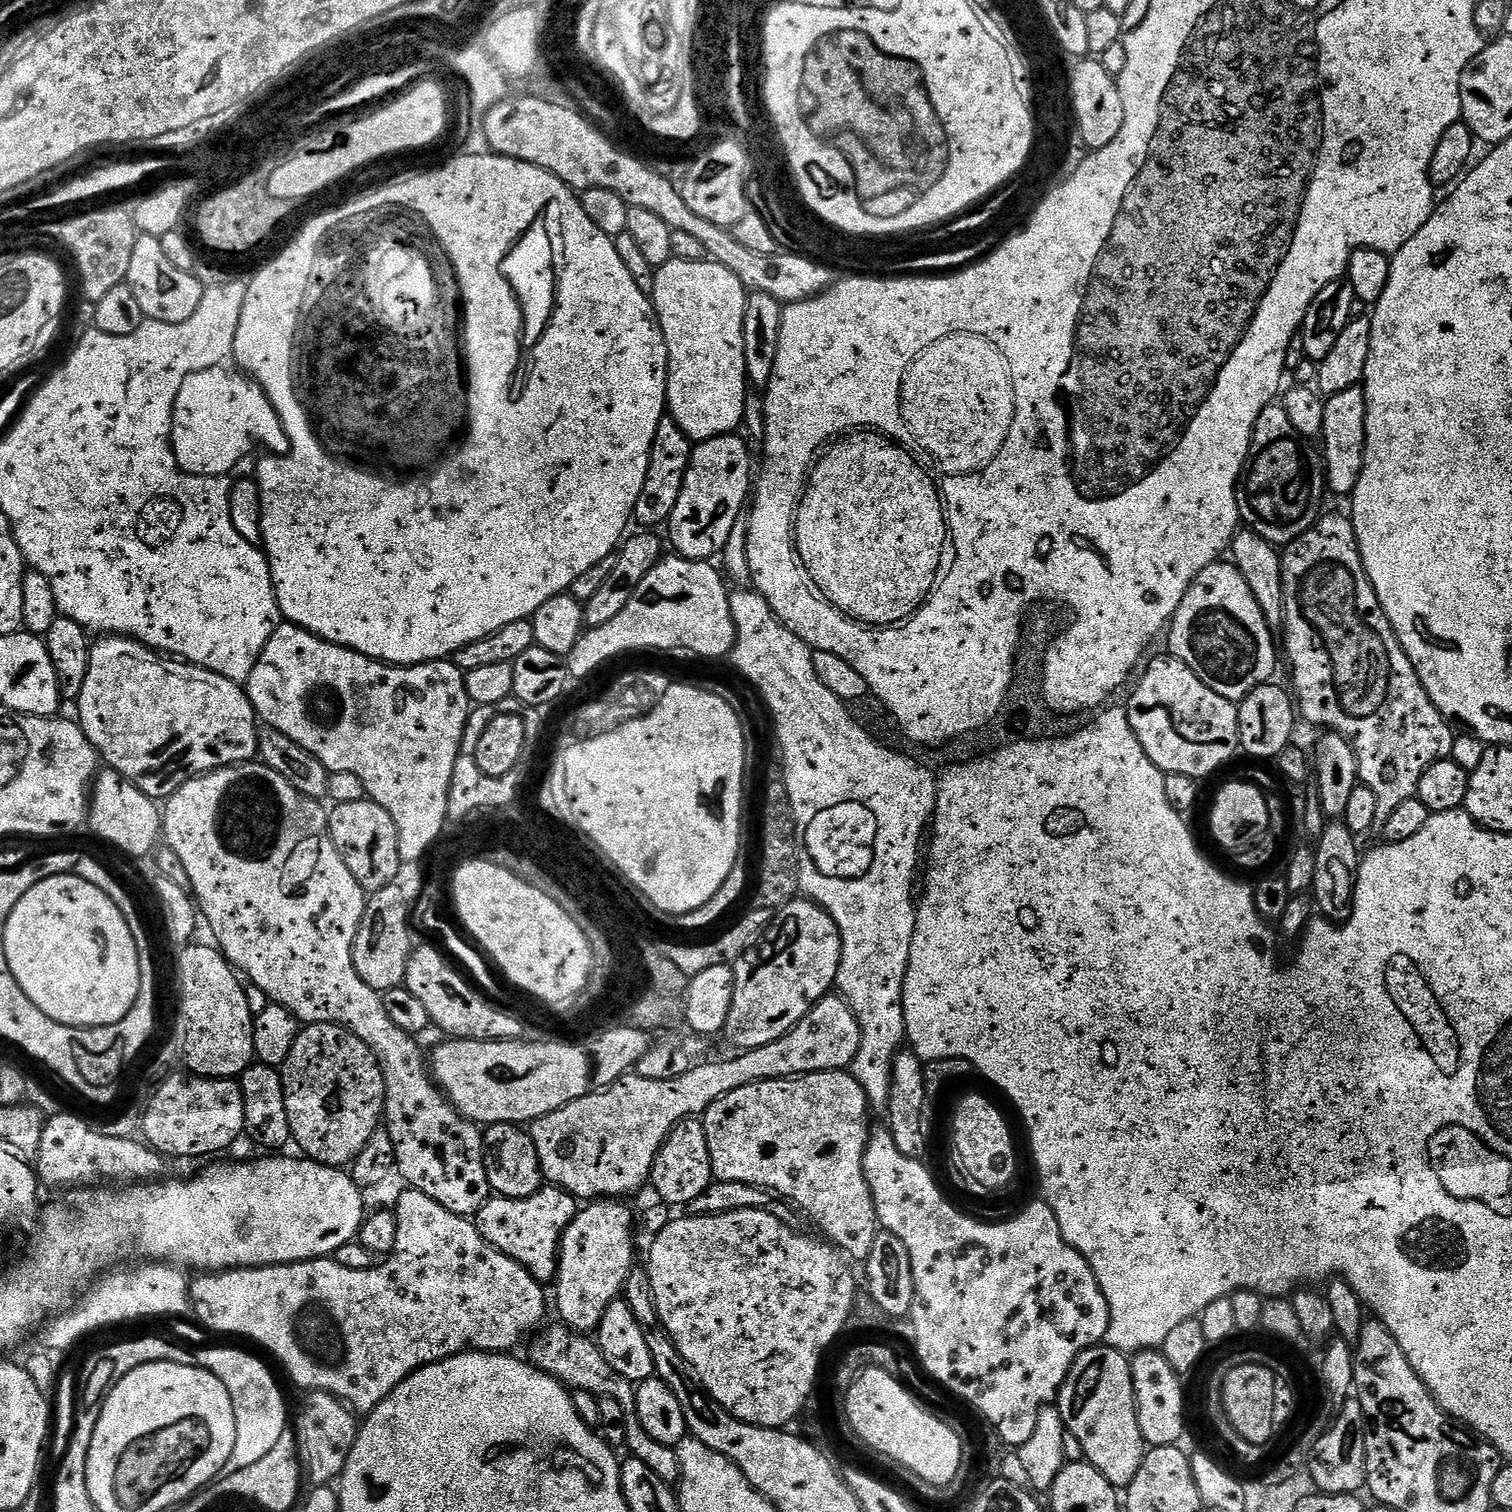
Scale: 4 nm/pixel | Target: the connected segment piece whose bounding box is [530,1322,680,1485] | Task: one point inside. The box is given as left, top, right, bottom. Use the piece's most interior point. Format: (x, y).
(576, 1360)

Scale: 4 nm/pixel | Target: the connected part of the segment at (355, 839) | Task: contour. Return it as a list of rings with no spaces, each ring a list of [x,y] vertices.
[[[370,799],[358,802],[342,802],[328,812],[328,833],[342,858],[346,870],[354,874],[358,886],[371,894],[382,890],[387,884],[397,883],[402,861],[398,850],[398,830],[394,818]]]

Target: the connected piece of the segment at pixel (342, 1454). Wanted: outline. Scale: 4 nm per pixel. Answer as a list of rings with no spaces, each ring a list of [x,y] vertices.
[[[308,1392],[305,1397],[300,1413],[294,1416],[294,1432],[296,1428],[296,1445],[294,1448],[300,1457],[303,1475],[307,1479],[309,1476],[313,1480],[311,1482],[313,1485],[328,1486],[339,1481],[341,1474],[344,1473],[344,1467],[350,1458],[350,1450],[356,1441],[358,1420],[347,1404],[337,1400],[328,1392]]]

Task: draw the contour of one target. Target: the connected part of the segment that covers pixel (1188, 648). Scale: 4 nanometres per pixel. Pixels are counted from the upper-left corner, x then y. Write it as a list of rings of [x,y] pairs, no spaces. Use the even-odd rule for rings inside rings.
[[[1217,562],[1215,564],[1206,564],[1200,572],[1196,573],[1194,582],[1186,590],[1186,594],[1181,596],[1178,610],[1172,613],[1170,627],[1167,629],[1168,644],[1171,655],[1176,659],[1186,662],[1186,666],[1190,666],[1190,670],[1194,670],[1194,674],[1198,674],[1198,678],[1202,678],[1202,682],[1206,682],[1206,686],[1210,686],[1210,690],[1214,690],[1214,694],[1222,694],[1222,698],[1239,702],[1247,698],[1258,686],[1269,683],[1273,679],[1272,671],[1276,668],[1276,648],[1278,652],[1278,644],[1274,639],[1274,633],[1268,628],[1266,618],[1263,617],[1262,610],[1259,609],[1258,602],[1255,601],[1254,594],[1250,592],[1250,586],[1247,585],[1246,578],[1240,573],[1239,569],[1232,562]]]

